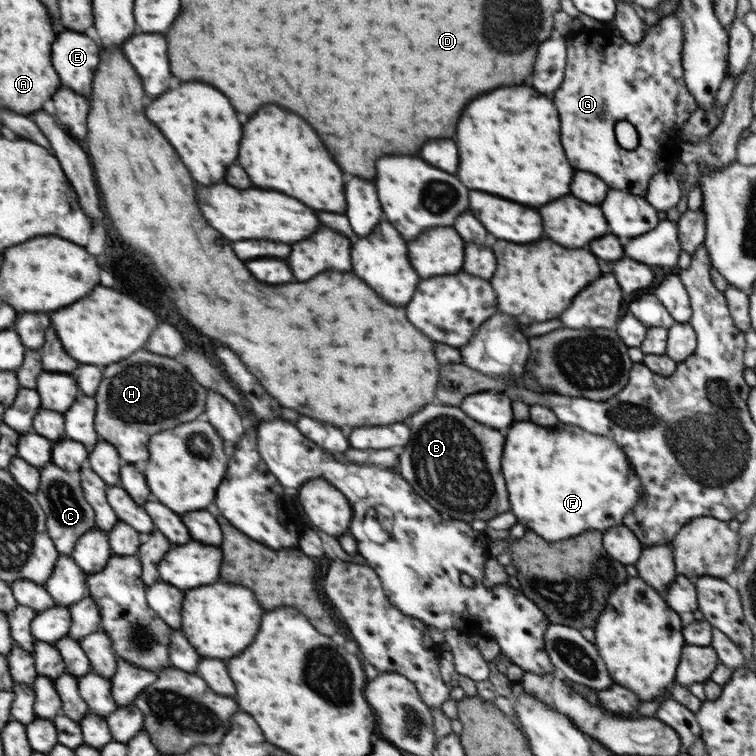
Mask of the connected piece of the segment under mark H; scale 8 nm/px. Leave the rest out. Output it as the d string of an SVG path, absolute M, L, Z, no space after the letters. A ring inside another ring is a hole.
M136 352L120 364L110 364L98 391L99 408L96 428L102 440L116 447L125 464L148 460L148 440L160 430L174 428L194 420L204 412L206 388L176 359L152 352Z

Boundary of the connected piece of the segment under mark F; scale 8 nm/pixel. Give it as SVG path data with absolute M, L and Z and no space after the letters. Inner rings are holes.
M516 422L516 428L512 428L512 432L508 432L508 448L504 448L504 476L508 476L508 492L512 492L512 512L520 524L528 526L530 530L540 532L540 536L544 536L544 540L552 540L552 542L570 539L570 536L582 534L584 530L592 530L592 528L594 530L606 530L606 528L612 528L616 524L622 526L624 525L622 516L626 516L626 512L630 512L632 506L636 506L639 500L643 499L642 484L640 484L635 470L632 470L630 462L626 452L607 436L590 434L590 432L584 432L582 428L568 426L562 422L558 422L556 426L536 426L532 422Z

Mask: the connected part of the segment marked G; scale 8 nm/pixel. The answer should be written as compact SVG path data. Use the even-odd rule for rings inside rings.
M674 11L651 26L643 42L636 45L630 41L622 44L622 38L610 34L608 62L606 34L592 30L590 48L590 30L582 26L579 31L580 34L573 34L568 39L566 76L559 87L560 92L552 98L556 100L556 108L560 108L560 116L564 116L564 148L568 148L568 160L572 160L580 170L596 172L596 176L608 180L616 190L630 190L636 192L636 196L646 197L656 172L671 172L672 166L680 160L681 129L685 128L691 114L700 108L683 77L683 24ZM620 121L628 121L636 127L639 141L634 150L621 148L616 140L614 127Z

